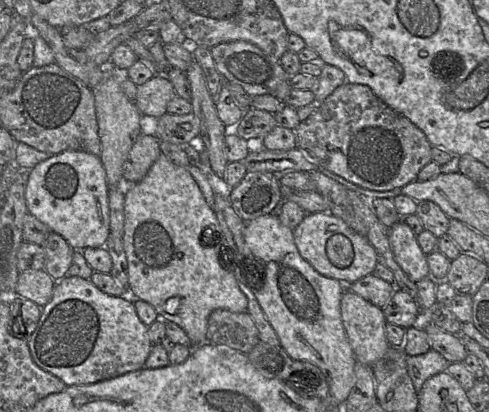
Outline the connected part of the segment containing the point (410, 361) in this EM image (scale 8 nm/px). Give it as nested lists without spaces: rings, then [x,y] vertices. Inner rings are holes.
[[[433,349],[424,354],[407,356],[406,363],[408,375],[417,394],[427,379],[445,371],[450,364],[439,352]]]

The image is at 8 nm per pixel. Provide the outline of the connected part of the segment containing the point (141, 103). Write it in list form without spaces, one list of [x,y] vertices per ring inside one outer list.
[[[156,74],[137,86],[134,103],[142,115],[159,118],[167,113],[167,105],[175,96],[175,89],[166,75]]]

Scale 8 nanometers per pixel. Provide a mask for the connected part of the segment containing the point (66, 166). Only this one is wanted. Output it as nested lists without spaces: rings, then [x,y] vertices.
[[[67,150],[50,156],[28,172],[25,200],[28,213],[62,236],[72,249],[104,247],[110,236],[109,186],[99,156]]]

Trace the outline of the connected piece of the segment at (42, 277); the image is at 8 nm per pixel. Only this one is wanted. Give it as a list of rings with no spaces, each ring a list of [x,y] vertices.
[[[27,270],[19,274],[14,294],[42,308],[51,300],[55,285],[56,281],[45,270]]]

